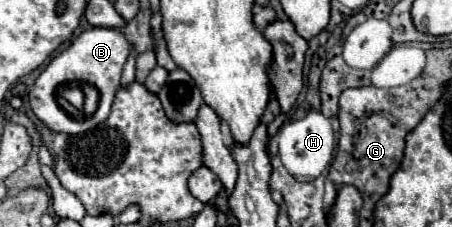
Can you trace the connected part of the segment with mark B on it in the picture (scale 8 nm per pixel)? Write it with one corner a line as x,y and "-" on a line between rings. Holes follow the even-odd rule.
90,27
90,29
82,31
76,39
72,39
72,43
66,49
62,49
48,63
48,67
36,79
32,91
28,93
32,111
52,131
76,135
76,133
84,133
84,131
96,127
98,123
106,121
108,115
110,115
110,107
112,107
114,95
116,95
116,91
120,87
122,67
124,67
128,55
130,55
130,43
128,43
128,39
124,37
122,31
118,31
118,29
106,29
106,27
-
78,81
94,85
98,89
98,93
100,93
98,111
92,117
78,119
78,113
72,113
70,109
66,109
64,105
60,105
60,101
56,99
56,89
60,85
70,85
70,83
78,83

